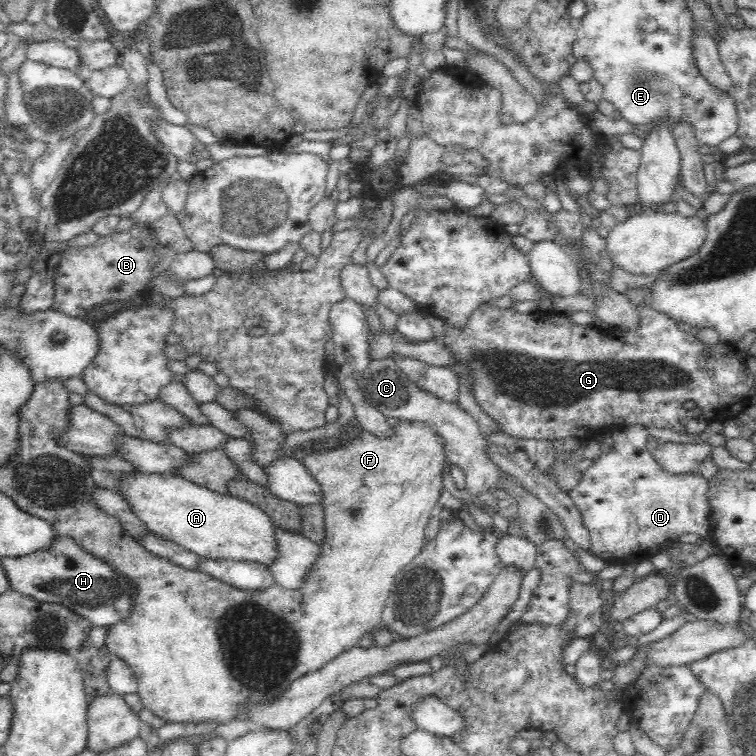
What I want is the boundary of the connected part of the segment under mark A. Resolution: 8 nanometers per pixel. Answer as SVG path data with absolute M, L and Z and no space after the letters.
M137 469L121 475L114 492L124 497L125 504L144 523L148 531L182 546L198 557L255 560L263 565L277 558L274 524L264 511L243 498L232 496L230 493L214 493L175 473L150 474Z

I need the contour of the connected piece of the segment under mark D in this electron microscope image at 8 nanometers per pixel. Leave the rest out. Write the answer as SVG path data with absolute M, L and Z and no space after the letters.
M627 425L625 427L617 427L613 431L614 443L612 444L612 451L602 453L597 458L594 458L592 466L588 468L584 473L581 474L580 481L577 486L569 492L569 496L574 501L576 508L580 511L580 516L582 517L582 524L584 528L588 529L589 535L589 550L596 557L602 559L602 561L608 563L609 565L616 564L626 564L626 563L639 563L641 561L646 561L650 559L654 554L666 550L668 542L675 537L680 537L685 533L699 534L702 539L710 536L711 524L710 524L710 510L708 506L708 501L704 498L704 494L707 493L707 480L698 473L687 473L687 474L671 474L665 472L660 466L652 452L648 452L646 448L646 441L649 438L647 434L647 429L641 426Z

